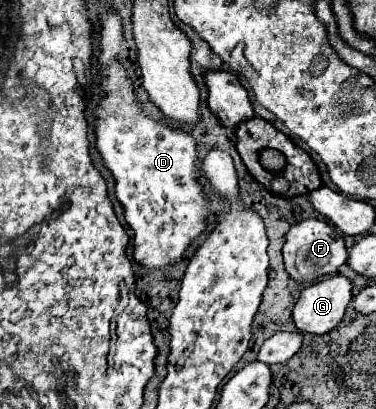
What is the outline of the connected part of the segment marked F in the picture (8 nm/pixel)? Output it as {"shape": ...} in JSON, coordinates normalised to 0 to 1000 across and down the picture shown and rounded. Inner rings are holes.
{"shape":[[[809,535],[809,540],[782,545],[771,555],[771,565],[761,570],[761,594],[750,604],[750,623],[755,623],[755,653],[761,653],[766,672],[798,692],[840,687],[846,677],[878,672],[878,667],[899,663],[899,653],[910,643],[920,643],[920,633],[926,633],[910,575],[878,545],[867,545],[856,535]]]}

